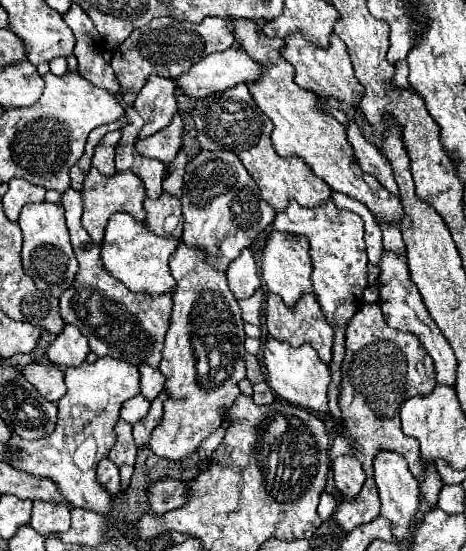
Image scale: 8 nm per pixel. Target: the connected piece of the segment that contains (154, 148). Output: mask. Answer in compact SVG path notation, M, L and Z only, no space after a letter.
M175 113L175 117L167 127L148 138L139 140L135 147L138 153L145 157L171 163L181 145L183 145L183 119L179 113Z

